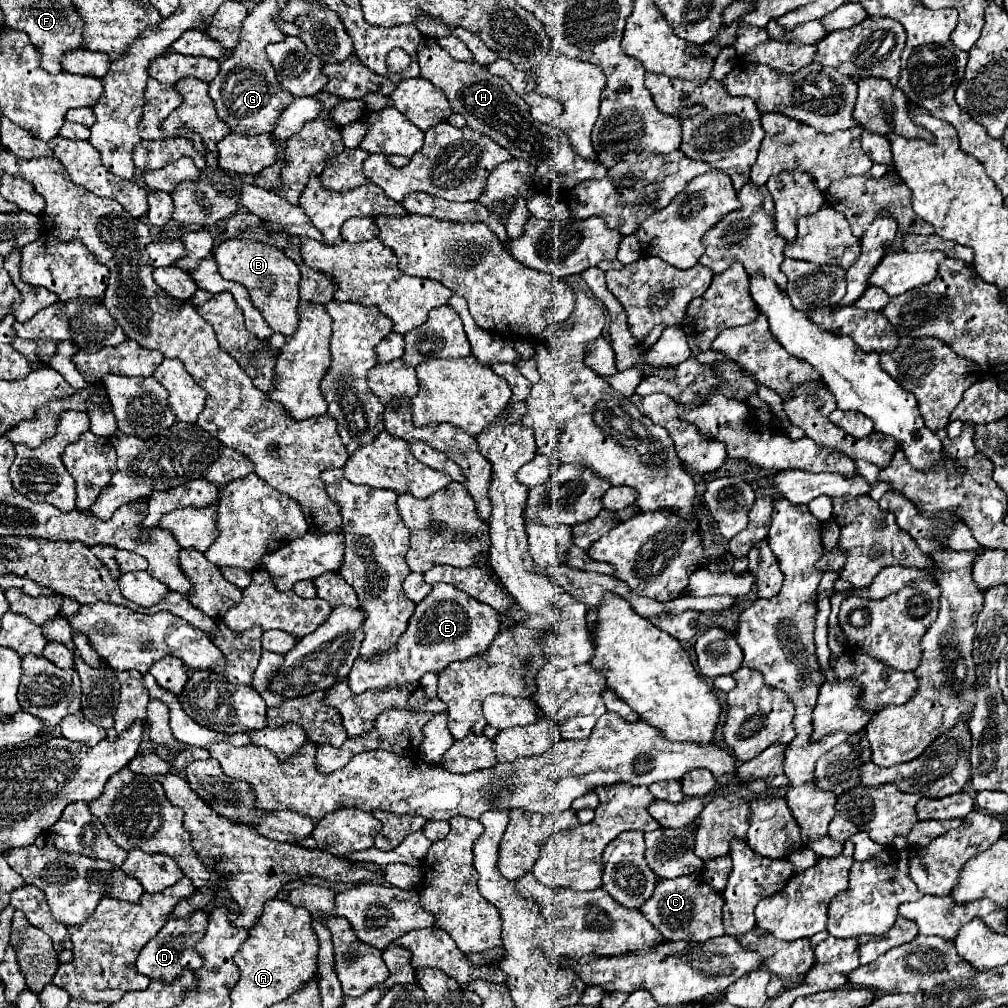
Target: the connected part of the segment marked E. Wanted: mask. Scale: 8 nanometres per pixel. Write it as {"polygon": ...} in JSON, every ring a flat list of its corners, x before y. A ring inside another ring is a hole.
{"polygon":[[436,584,432,586,432,592,416,606,408,620,406,632,400,636,392,650,376,654,368,660,356,658,346,678,348,686,354,694,362,694,366,690,404,688,418,684,420,678,428,672,438,674,456,660,466,660,484,652,498,632,500,622,494,608,470,598,450,584]]}

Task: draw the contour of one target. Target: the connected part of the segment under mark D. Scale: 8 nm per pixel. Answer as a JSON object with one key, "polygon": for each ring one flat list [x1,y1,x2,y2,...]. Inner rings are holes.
{"polygon":[[196,912,190,922,186,920,168,920,158,936,154,936,140,952,136,960,136,968,140,974,146,974,148,978,158,978,162,982,172,982,184,968,196,970,202,966,202,958,196,952,196,944,202,940,206,928,206,916,202,912]]}

